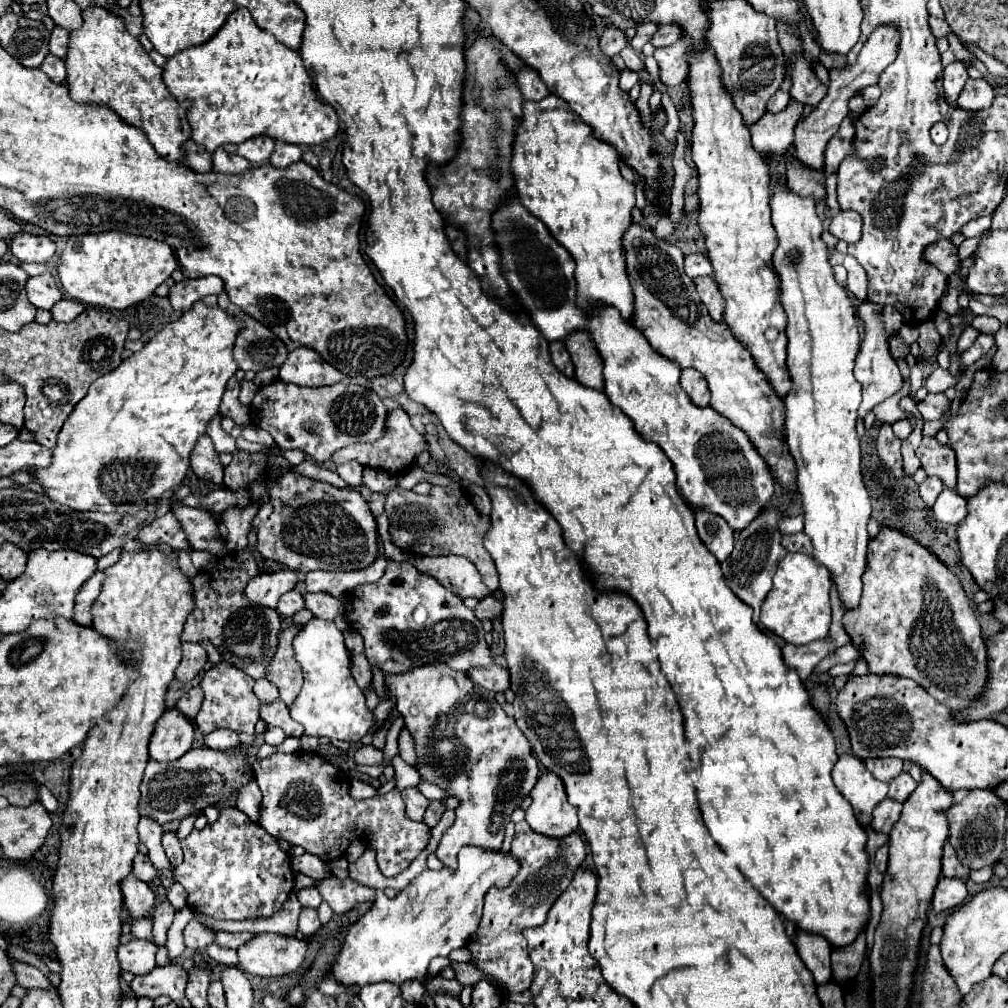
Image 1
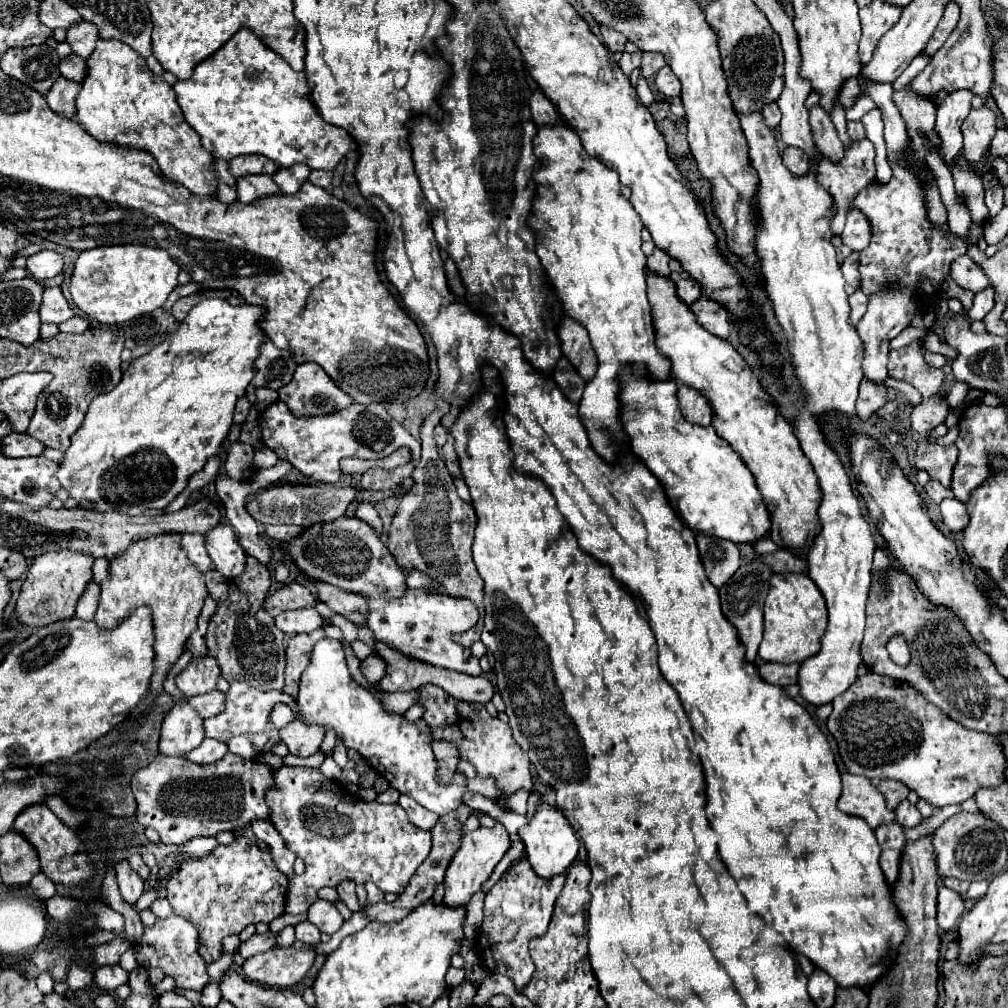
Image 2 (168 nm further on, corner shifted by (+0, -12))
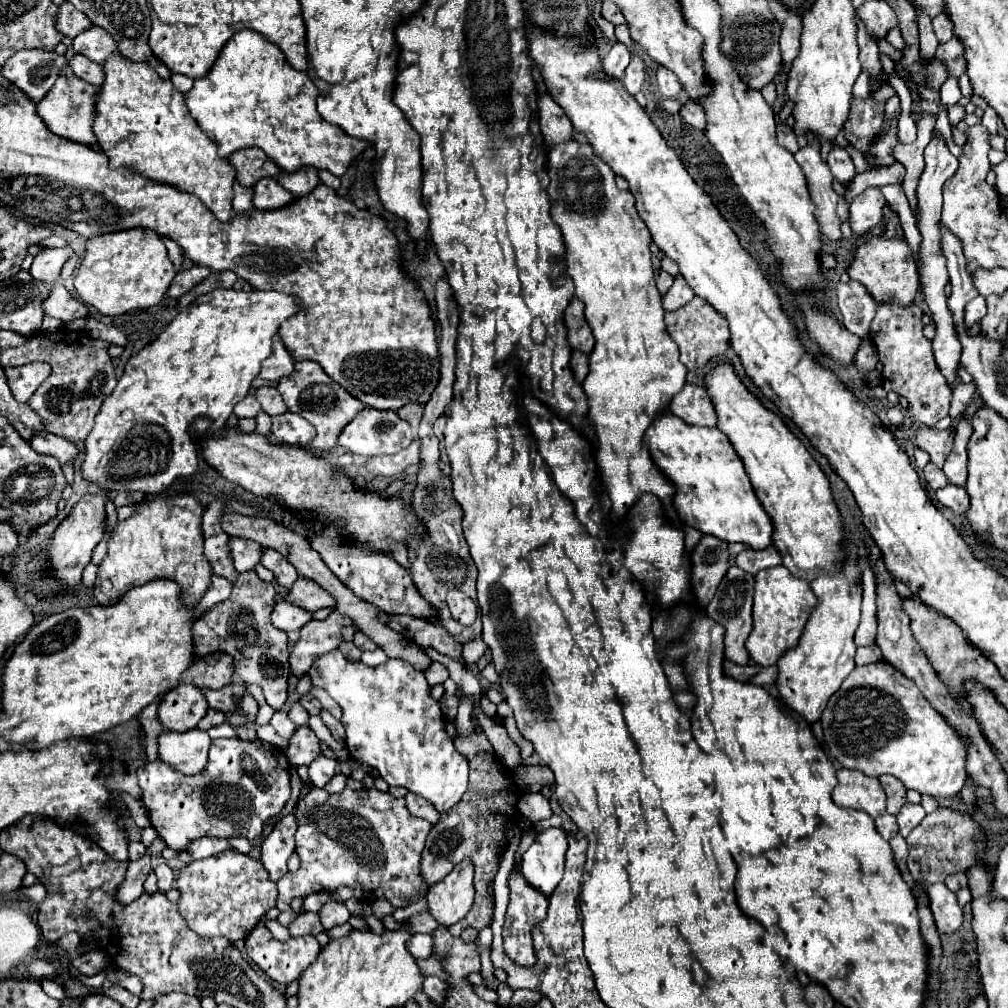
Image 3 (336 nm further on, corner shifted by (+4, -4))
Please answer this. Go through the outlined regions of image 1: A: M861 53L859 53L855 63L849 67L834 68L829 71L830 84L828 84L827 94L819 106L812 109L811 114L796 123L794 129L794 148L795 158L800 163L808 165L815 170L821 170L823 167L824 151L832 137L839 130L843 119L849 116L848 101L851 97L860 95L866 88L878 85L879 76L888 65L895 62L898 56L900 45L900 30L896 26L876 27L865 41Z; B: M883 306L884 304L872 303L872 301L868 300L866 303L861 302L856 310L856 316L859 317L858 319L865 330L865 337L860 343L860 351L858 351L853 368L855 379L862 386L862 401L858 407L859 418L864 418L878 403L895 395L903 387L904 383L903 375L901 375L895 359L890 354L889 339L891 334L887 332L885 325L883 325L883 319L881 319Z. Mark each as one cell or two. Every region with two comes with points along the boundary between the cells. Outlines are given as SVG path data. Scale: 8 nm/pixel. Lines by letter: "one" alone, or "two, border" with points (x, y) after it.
A: one
B: one

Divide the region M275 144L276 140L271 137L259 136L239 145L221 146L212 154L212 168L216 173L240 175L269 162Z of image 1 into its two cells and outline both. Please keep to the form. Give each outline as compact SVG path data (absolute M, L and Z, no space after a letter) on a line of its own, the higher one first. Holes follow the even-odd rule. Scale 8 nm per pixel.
M259 136L239 143L239 145L225 145L223 149L230 155L239 155L250 161L252 165L258 166L269 162L275 144L276 140L271 139L271 137Z
M223 146L219 147L212 154L212 168L216 173L228 175L240 175L249 171L254 165L247 159L239 155L230 155L226 153Z

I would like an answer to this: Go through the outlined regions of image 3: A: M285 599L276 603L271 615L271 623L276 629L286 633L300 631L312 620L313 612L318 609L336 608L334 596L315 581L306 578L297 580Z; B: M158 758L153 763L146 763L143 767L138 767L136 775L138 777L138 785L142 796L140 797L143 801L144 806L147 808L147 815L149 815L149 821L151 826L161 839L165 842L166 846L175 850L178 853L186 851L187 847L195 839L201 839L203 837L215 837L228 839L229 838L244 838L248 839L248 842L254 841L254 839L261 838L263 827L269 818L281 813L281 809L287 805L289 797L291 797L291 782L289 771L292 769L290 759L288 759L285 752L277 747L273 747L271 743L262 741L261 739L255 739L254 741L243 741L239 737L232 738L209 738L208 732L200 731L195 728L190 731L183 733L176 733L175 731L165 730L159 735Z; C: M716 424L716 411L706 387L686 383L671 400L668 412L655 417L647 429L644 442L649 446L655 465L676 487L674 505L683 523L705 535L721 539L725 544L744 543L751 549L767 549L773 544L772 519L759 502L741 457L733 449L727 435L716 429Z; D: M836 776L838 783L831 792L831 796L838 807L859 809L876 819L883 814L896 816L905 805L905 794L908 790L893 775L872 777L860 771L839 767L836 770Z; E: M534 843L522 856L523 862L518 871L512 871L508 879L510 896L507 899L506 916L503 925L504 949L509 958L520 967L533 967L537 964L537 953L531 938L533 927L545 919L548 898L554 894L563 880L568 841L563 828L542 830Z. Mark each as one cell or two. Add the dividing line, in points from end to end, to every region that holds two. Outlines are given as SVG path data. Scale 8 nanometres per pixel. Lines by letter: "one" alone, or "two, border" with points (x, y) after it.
A: two, border (285, 600), (305, 608), (311, 614)
B: two, border (212, 739), (207, 752), (207, 762), (204, 769), (198, 774), (183, 775), (158, 758)
C: two, border (668, 412), (672, 412), (689, 425), (715, 427)
D: two, border (878, 777), (885, 793), (886, 813)
E: two, border (518, 869), (523, 879), (533, 889), (536, 889), (547, 898)

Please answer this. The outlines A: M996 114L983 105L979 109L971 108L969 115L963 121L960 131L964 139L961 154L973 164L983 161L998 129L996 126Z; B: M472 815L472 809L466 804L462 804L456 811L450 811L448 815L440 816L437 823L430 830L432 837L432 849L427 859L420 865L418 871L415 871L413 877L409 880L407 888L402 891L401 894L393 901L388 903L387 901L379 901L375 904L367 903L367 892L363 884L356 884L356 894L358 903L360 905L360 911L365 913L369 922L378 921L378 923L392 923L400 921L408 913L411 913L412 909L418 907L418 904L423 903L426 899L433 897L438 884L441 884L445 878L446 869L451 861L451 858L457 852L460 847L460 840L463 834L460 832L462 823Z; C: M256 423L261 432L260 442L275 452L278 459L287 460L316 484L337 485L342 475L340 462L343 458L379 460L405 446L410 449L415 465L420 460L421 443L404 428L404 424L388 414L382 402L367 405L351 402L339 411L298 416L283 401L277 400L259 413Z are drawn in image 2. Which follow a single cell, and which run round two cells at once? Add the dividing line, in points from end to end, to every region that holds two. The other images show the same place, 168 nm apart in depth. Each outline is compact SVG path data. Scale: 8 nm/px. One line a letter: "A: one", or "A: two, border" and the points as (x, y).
A: one
B: one
C: one

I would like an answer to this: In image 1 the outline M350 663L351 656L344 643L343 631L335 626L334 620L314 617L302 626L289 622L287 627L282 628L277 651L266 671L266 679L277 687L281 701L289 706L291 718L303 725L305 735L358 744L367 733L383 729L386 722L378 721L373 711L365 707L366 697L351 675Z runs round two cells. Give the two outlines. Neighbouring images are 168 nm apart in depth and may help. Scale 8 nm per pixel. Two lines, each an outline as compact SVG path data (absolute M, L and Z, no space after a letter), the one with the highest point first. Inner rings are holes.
M317 617L302 625L293 642L295 659L302 669L302 687L295 701L289 706L291 718L303 725L305 735L313 737L328 737L331 741L346 741L358 744L369 732L376 732L386 726L386 722L378 721L371 709L365 707L366 697L351 675L351 656L344 643L343 631L335 626L334 620L323 620Z
M290 622L282 628L277 651L266 671L266 679L277 687L281 701L287 706L295 701L302 687L302 669L293 650L295 636L301 629L301 625Z

